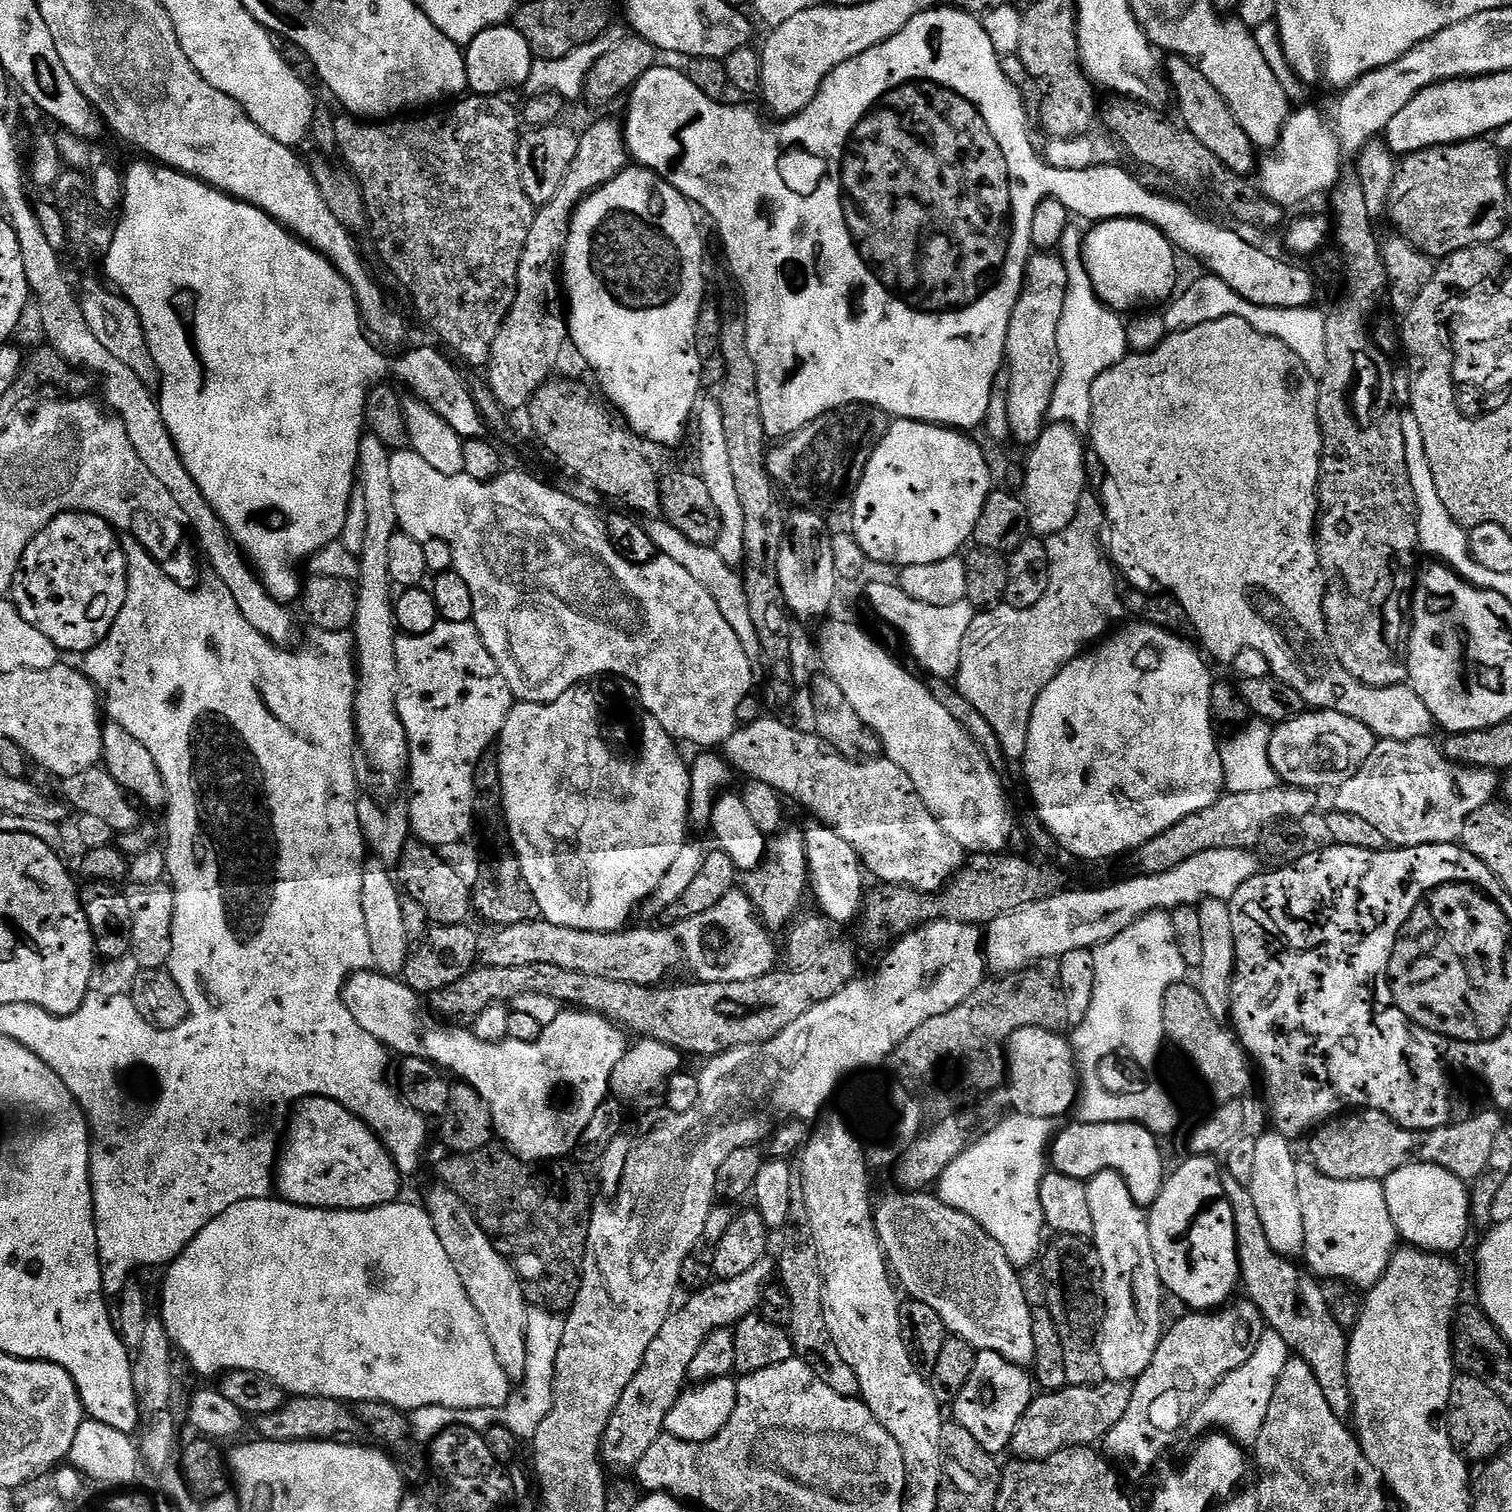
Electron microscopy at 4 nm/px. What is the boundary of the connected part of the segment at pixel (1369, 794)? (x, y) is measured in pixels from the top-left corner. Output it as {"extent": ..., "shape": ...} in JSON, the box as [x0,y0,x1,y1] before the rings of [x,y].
{"extent":[1335,736,1502,848],"shape":[[[1419,736],[1413,740],[1406,742],[1394,742],[1393,740],[1380,740],[1376,745],[1376,749],[1370,754],[1370,758],[1366,758],[1366,762],[1358,770],[1358,774],[1354,774],[1345,784],[1341,784],[1335,789],[1336,804],[1335,811],[1345,812],[1346,814],[1354,814],[1357,818],[1363,818],[1366,822],[1370,822],[1370,826],[1375,826],[1382,833],[1382,838],[1389,845],[1398,848],[1413,848],[1414,846],[1422,846],[1423,844],[1454,844],[1457,843],[1462,834],[1462,826],[1466,826],[1466,818],[1470,818],[1470,814],[1474,814],[1474,810],[1478,810],[1482,806],[1493,803],[1497,799],[1498,789],[1501,787],[1502,780],[1497,773],[1490,768],[1469,768],[1463,764],[1455,764],[1450,762],[1443,754],[1441,745],[1435,744],[1435,739]]]}

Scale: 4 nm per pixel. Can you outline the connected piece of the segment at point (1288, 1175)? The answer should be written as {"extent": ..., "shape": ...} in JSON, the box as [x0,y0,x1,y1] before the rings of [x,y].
{"extent":[1248,1131,1306,1258],"shape":[[[1275,1131],[1256,1136],[1258,1155],[1254,1161],[1254,1178],[1248,1183],[1258,1218],[1266,1229],[1266,1238],[1278,1254],[1296,1258],[1303,1253],[1306,1242],[1306,1226],[1302,1202],[1298,1202],[1298,1157],[1292,1153],[1289,1137],[1281,1136]]]}

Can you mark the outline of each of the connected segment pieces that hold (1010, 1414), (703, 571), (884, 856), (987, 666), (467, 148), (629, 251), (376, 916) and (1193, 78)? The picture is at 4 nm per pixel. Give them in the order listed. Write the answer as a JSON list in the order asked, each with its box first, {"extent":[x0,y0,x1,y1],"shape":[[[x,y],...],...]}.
[{"extent":[950,1375,1034,1454],"shape":[[[1031,1375],[1012,1376],[1009,1380],[980,1380],[974,1378],[962,1386],[962,1394],[950,1405],[954,1420],[974,1436],[982,1450],[989,1454],[999,1454],[1011,1445],[1014,1430],[1018,1430],[1018,1422],[1022,1422],[1022,1414],[1034,1399],[1034,1380]]]},{"extent":[646,518,764,662],"shape":[[[665,518],[649,519],[646,527],[650,534],[650,542],[654,542],[657,553],[665,556],[670,562],[678,562],[678,566],[682,566],[682,570],[687,570],[695,580],[705,587],[706,592],[717,603],[722,618],[725,618],[734,634],[737,634],[747,658],[753,662],[759,661],[764,653],[761,650],[761,642],[758,639],[754,622],[751,621],[750,605],[747,604],[746,588],[741,573],[736,571],[735,567],[726,564],[714,546],[692,542]]]},{"extent":[722,714,966,893],"shape":[[[768,714],[760,717],[760,720],[752,722],[744,727],[737,727],[736,733],[722,745],[722,755],[728,761],[733,769],[738,773],[741,772],[744,778],[748,780],[757,780],[758,782],[766,782],[766,786],[770,786],[774,791],[779,792],[781,797],[787,798],[789,801],[797,800],[802,807],[808,812],[813,812],[815,819],[819,823],[828,828],[832,828],[834,834],[838,838],[842,838],[843,842],[848,842],[854,848],[860,857],[861,865],[867,871],[872,871],[878,879],[884,880],[885,885],[899,886],[902,888],[913,888],[919,892],[935,892],[939,893],[940,889],[947,885],[948,881],[964,867],[966,863],[966,853],[962,846],[958,846],[958,842],[954,842],[954,838],[950,838],[950,834],[946,834],[946,830],[942,830],[942,826],[938,826],[938,822],[934,818],[934,814],[930,814],[930,810],[926,810],[926,806],[922,802],[922,798],[918,794],[918,790],[914,790],[914,782],[910,782],[910,778],[906,778],[906,770],[902,770],[898,766],[894,766],[894,762],[887,758],[864,758],[859,762],[848,759],[847,756],[838,754],[833,748],[827,744],[816,732],[800,732],[791,723],[783,724],[780,720],[771,720]]]},{"extent":[954,494,1126,762],"shape":[[[1086,494],[1076,507],[1074,518],[1066,530],[1062,530],[1058,534],[1047,537],[1048,546],[1048,585],[1046,586],[1046,594],[1042,594],[1042,602],[1038,602],[1038,606],[1030,606],[1026,610],[1018,610],[1017,608],[1009,608],[1007,606],[997,606],[987,610],[977,611],[976,617],[970,622],[970,626],[960,637],[960,664],[956,667],[954,673],[954,687],[956,691],[962,693],[966,698],[966,702],[970,702],[970,706],[974,706],[974,710],[978,710],[978,714],[982,714],[982,718],[986,718],[986,722],[990,724],[994,730],[994,734],[1000,743],[1000,749],[1004,751],[1004,760],[1016,760],[1016,762],[1024,759],[1024,740],[1028,737],[1028,723],[1032,717],[1034,710],[1034,702],[1038,702],[1038,694],[1042,694],[1042,690],[1046,690],[1048,685],[1056,673],[1066,667],[1070,661],[1075,660],[1089,646],[1095,645],[1113,627],[1111,626],[1115,620],[1123,621],[1126,616],[1124,603],[1120,600],[1120,589],[1118,587],[1118,579],[1112,573],[1112,568],[1106,561],[1100,560],[1100,527],[1104,524],[1104,508],[1100,505],[1100,500],[1092,494]]]},{"extent":[336,95,537,369],"shape":[[[465,95],[457,99],[445,112],[436,112],[433,116],[420,114],[417,120],[408,118],[392,118],[387,122],[365,122],[351,114],[336,116],[337,146],[339,155],[344,155],[346,163],[352,167],[351,175],[360,185],[360,193],[364,195],[366,220],[372,223],[372,232],[376,235],[376,248],[384,259],[384,264],[396,275],[396,280],[416,299],[416,308],[420,316],[440,335],[445,349],[453,348],[462,359],[474,367],[483,369],[490,358],[490,350],[494,346],[494,338],[498,338],[498,330],[502,330],[504,320],[516,301],[518,286],[518,262],[522,258],[522,246],[526,246],[526,234],[534,222],[537,209],[532,199],[526,194],[524,181],[520,179],[520,167],[516,161],[516,150],[522,135],[522,120],[510,105],[504,101],[503,95],[482,96]]]},{"extent":[562,166,706,448],"shape":[[[629,166],[622,174],[618,174],[618,178],[606,182],[596,192],[591,192],[581,200],[572,214],[572,221],[568,227],[568,241],[564,246],[562,257],[562,284],[566,289],[566,315],[571,347],[573,349],[576,347],[577,354],[592,367],[592,372],[596,375],[601,390],[604,391],[603,399],[617,413],[620,411],[628,419],[627,427],[649,445],[665,444],[668,448],[681,438],[682,432],[688,426],[688,419],[690,421],[693,419],[698,401],[701,399],[702,361],[696,349],[696,327],[706,293],[704,293],[704,236],[696,225],[695,215],[697,216],[697,213],[687,198],[678,190],[674,190],[674,186],[667,184],[661,176],[657,176],[648,168]]]},{"extent":[362,858,410,978],"shape":[[[372,858],[365,863],[362,874],[362,914],[366,914],[366,935],[370,937],[370,954],[375,971],[381,972],[384,976],[396,978],[404,971],[410,955],[410,943],[402,922],[402,892],[393,873],[391,876],[387,871],[391,872],[379,859]]]},{"extent":[1162,55,1258,177],"shape":[[[1169,55],[1165,60],[1168,61],[1164,68],[1162,64],[1162,72],[1164,70],[1168,75],[1168,84],[1176,95],[1176,108],[1180,111],[1179,119],[1183,127],[1187,128],[1190,134],[1194,134],[1194,138],[1198,138],[1198,142],[1202,142],[1202,146],[1206,146],[1206,150],[1210,150],[1210,154],[1214,154],[1220,164],[1242,177],[1251,177],[1251,172],[1253,175],[1258,168],[1258,149],[1250,142],[1246,130],[1238,126],[1226,98],[1222,98],[1222,94],[1218,94],[1218,90],[1210,86],[1206,74],[1199,72],[1196,65],[1186,58]]]}]

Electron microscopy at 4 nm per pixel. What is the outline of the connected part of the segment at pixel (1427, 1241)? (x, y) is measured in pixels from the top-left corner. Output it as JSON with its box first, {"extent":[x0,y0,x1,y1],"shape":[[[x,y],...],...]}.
{"extent":[1382,1164,1472,1254],"shape":[[[1415,1164],[1394,1170],[1382,1183],[1397,1237],[1405,1245],[1433,1254],[1456,1254],[1452,1252],[1463,1246],[1472,1224],[1472,1198],[1465,1181],[1437,1164]]]}

